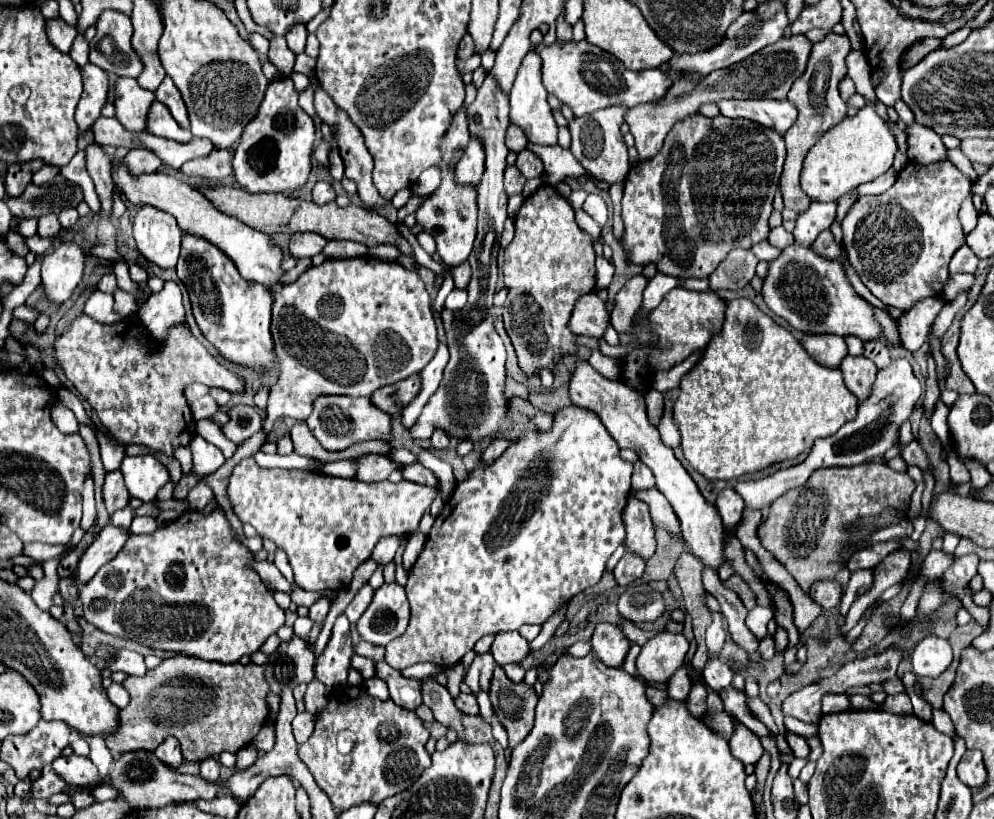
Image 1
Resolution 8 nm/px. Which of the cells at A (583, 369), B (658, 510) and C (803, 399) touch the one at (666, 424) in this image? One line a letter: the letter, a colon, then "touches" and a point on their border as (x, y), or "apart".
A: touches (662, 439)
B: apart
C: touches (673, 419)

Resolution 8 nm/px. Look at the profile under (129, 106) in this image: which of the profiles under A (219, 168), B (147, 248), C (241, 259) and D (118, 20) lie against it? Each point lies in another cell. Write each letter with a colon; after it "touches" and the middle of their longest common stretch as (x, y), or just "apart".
A: apart
B: apart
C: apart
D: touches (128, 76)

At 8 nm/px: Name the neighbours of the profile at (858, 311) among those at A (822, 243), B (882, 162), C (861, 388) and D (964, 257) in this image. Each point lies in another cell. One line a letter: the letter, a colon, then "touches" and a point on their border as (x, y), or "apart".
A: touches (817, 252)
B: touches (824, 202)
C: touches (854, 356)
D: apart

